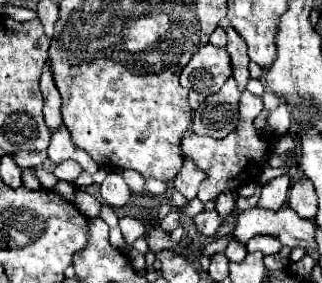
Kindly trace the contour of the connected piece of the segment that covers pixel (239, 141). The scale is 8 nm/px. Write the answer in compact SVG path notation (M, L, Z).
M243 92L241 100L239 100L239 124L233 132L229 132L225 138L217 140L211 136L195 136L189 134L181 140L181 150L183 156L191 158L201 170L207 172L207 180L203 182L197 193L197 197L206 203L215 200L221 192L235 192L241 184L253 180L267 164L267 154L269 154L269 142L263 140L261 132L253 128L253 120L255 116L263 110L263 102L259 96L251 94L251 92Z

